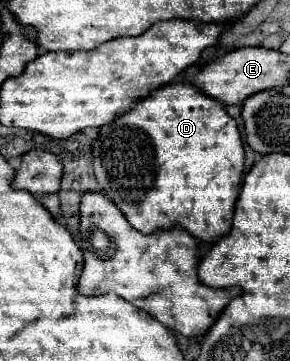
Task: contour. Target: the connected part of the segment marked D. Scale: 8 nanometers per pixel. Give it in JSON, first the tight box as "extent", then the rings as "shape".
{"extent":[93,82,245,244],"shape":[[[187,82],[181,84],[167,84],[159,90],[155,90],[153,94],[149,94],[147,98],[139,100],[135,104],[135,108],[129,114],[123,114],[121,118],[117,118],[115,122],[101,126],[99,138],[93,142],[93,166],[95,166],[95,176],[97,182],[103,188],[103,194],[125,214],[125,218],[129,220],[129,224],[143,232],[143,234],[153,234],[157,230],[171,230],[175,224],[185,228],[191,236],[195,236],[197,240],[215,244],[219,238],[227,236],[231,230],[231,218],[233,218],[233,206],[235,200],[239,196],[239,188],[241,188],[241,176],[243,176],[243,162],[245,162],[245,150],[243,150],[243,142],[241,142],[241,134],[237,130],[237,122],[227,114],[227,110],[223,108],[223,104],[219,104],[217,100],[201,94],[195,86],[189,86]]]}

